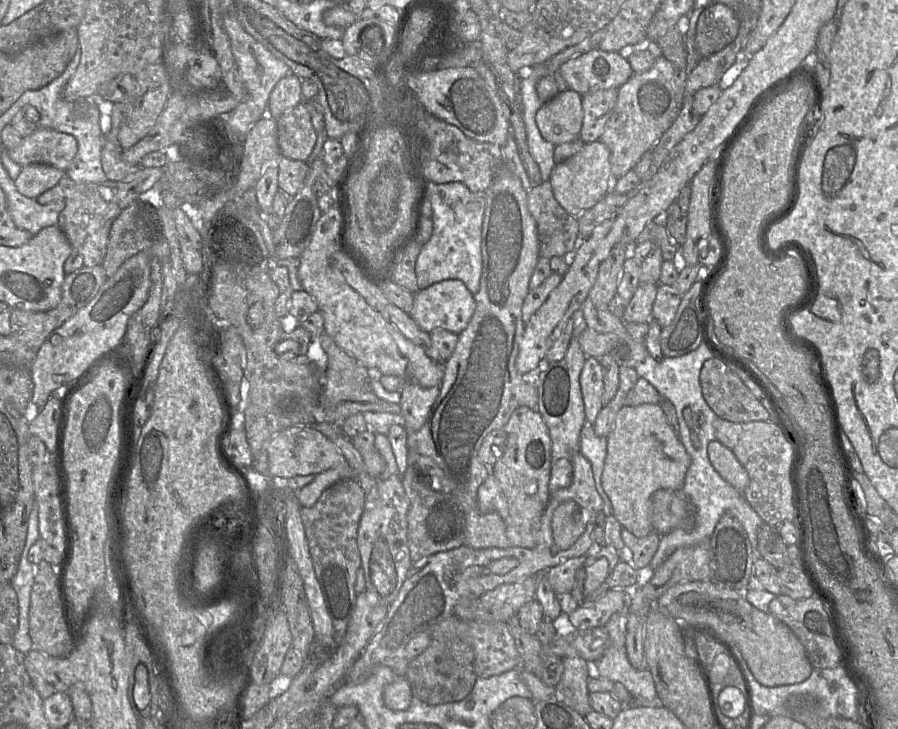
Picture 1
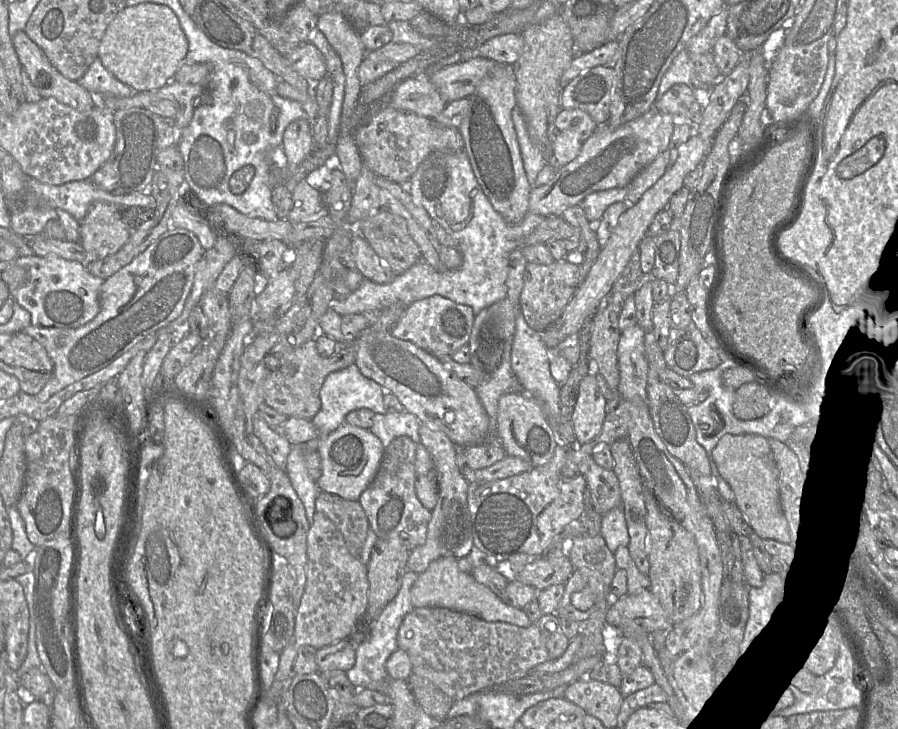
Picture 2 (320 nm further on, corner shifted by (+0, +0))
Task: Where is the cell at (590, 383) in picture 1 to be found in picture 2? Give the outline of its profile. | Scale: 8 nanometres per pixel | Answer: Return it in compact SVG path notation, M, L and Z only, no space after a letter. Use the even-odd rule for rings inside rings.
M588 374L580 383L578 399L572 415L576 440L586 444L602 430L609 403L598 389L596 374Z

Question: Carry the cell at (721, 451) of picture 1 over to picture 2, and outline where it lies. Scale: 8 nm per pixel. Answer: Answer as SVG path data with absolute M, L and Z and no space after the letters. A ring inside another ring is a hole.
M726 434L714 447L712 454L720 475L735 495L735 504L753 531L763 539L793 541L793 526L782 510L780 474L768 439L757 434Z

